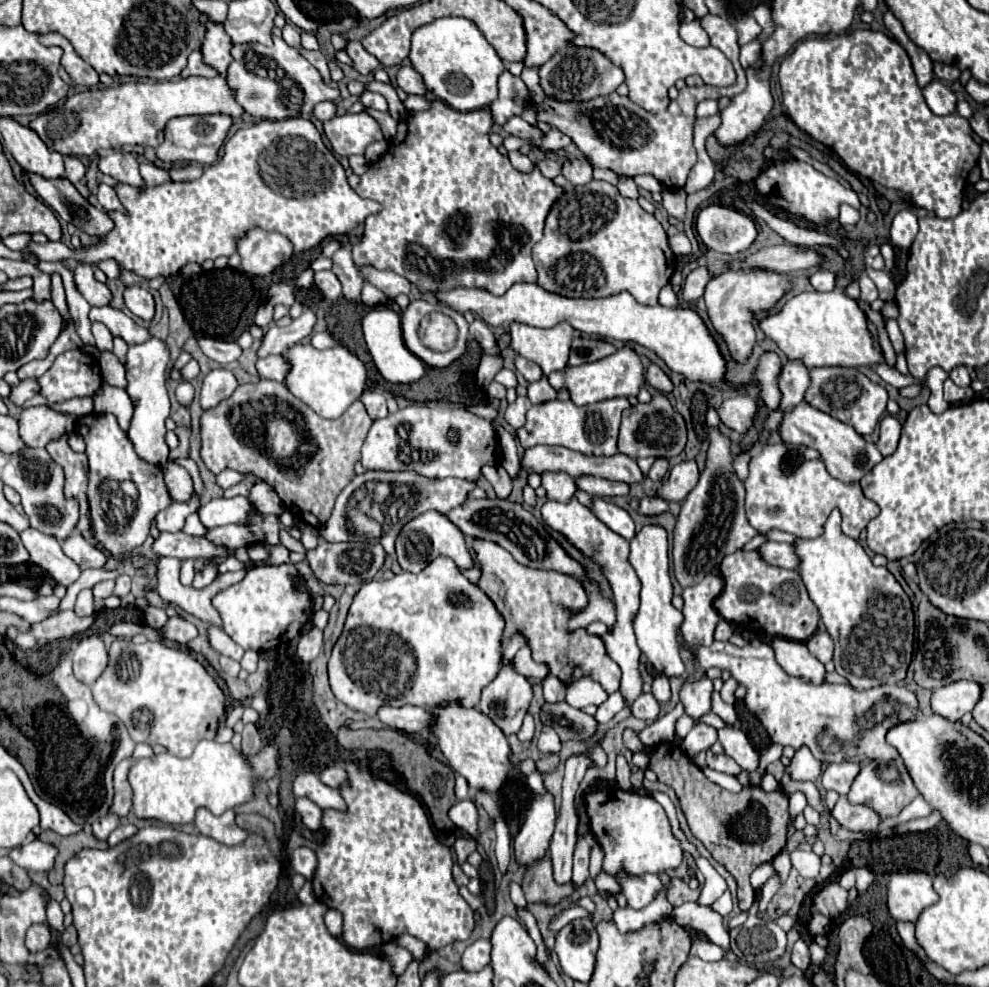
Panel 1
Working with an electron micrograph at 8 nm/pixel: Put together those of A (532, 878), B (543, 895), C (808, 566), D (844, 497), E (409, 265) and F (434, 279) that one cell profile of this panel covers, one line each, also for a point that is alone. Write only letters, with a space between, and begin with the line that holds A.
A B
C
D
E F

